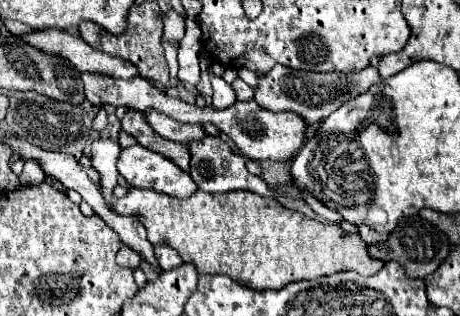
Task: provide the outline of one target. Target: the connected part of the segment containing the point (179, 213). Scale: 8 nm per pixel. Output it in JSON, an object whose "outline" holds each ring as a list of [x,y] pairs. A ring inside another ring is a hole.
{"outline":[[[130,188],[124,198],[114,202],[114,210],[122,216],[138,216],[148,230],[152,244],[166,244],[174,248],[184,262],[194,264],[198,274],[226,274],[240,284],[248,284],[254,290],[280,290],[290,282],[314,280],[320,276],[354,270],[362,276],[376,274],[384,264],[366,254],[362,238],[346,238],[346,232],[338,224],[320,224],[306,218],[302,212],[284,208],[278,200],[262,198],[248,190],[236,190],[226,194],[194,192],[192,198],[172,198],[148,188]]]}

